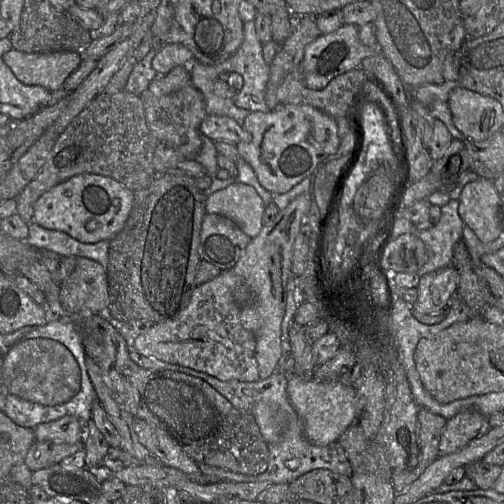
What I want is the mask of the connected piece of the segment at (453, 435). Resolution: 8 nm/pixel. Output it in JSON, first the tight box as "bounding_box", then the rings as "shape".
{"bounding_box":[439,410,491,456],"shape":[[[466,410],[447,420],[439,441],[439,456],[455,452],[470,440],[491,429],[487,417],[478,411]]]}

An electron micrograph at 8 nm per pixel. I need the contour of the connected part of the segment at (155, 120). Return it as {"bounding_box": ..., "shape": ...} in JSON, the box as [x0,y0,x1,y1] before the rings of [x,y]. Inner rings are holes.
{"bounding_box":[141,81,207,159],"shape":[[[190,81],[181,89],[165,95],[155,95],[148,88],[141,93],[145,117],[151,133],[158,141],[164,141],[178,150],[186,159],[198,154],[202,138],[200,124],[207,115],[201,92]]]}

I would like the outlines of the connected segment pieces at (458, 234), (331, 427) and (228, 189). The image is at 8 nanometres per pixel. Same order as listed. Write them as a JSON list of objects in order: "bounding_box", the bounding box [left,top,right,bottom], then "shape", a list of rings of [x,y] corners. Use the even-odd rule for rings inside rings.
[{"bounding_box":[414,199,463,274],"shape":[[[451,199],[441,207],[441,216],[436,225],[428,229],[414,226],[414,233],[427,249],[428,261],[417,272],[424,274],[452,265],[455,244],[462,239],[463,220],[458,213],[458,200]]]},{"bounding_box":[286,373,356,446],"shape":[[[293,373],[288,375],[286,391],[292,407],[303,421],[304,435],[313,445],[326,446],[336,442],[356,422],[356,390],[351,385],[338,381],[319,382],[311,376]]]},{"bounding_box":[206,181,264,238],"shape":[[[238,181],[207,195],[206,199],[207,213],[217,213],[232,219],[251,238],[263,226],[264,206],[256,189]]]}]

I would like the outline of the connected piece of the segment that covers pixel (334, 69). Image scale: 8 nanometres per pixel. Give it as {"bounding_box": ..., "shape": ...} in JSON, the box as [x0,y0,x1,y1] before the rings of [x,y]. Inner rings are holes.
{"bounding_box":[300,24,379,89],"shape":[[[342,24],[334,32],[320,34],[304,48],[300,66],[308,88],[323,89],[334,77],[361,67],[363,59],[379,52],[378,48],[364,45],[359,39],[358,31],[359,27],[354,24]]]}

